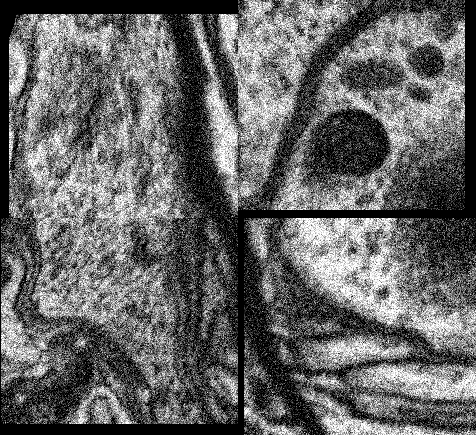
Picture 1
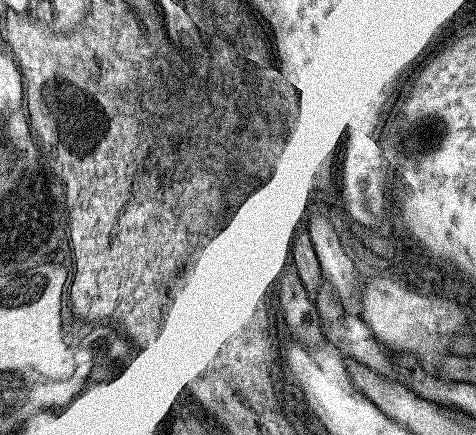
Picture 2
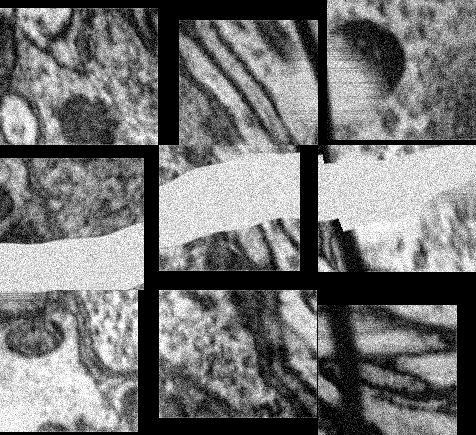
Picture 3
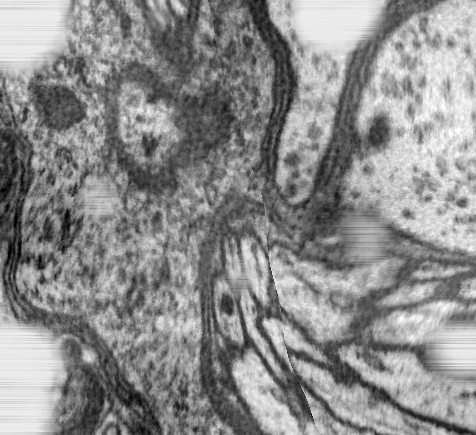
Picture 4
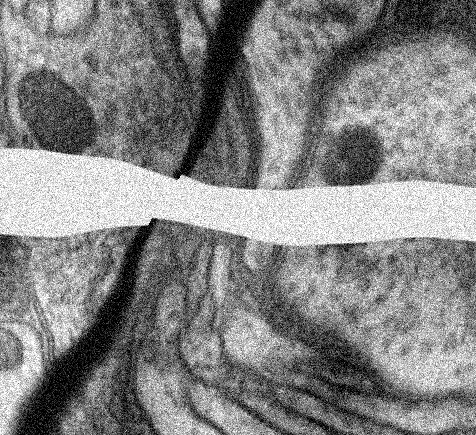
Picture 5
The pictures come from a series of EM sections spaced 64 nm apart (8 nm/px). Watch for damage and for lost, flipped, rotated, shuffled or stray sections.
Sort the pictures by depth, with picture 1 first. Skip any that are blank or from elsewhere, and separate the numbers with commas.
1, 3, 5, 2, 4

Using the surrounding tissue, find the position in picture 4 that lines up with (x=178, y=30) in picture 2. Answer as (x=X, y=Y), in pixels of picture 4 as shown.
(x=166, y=43)

